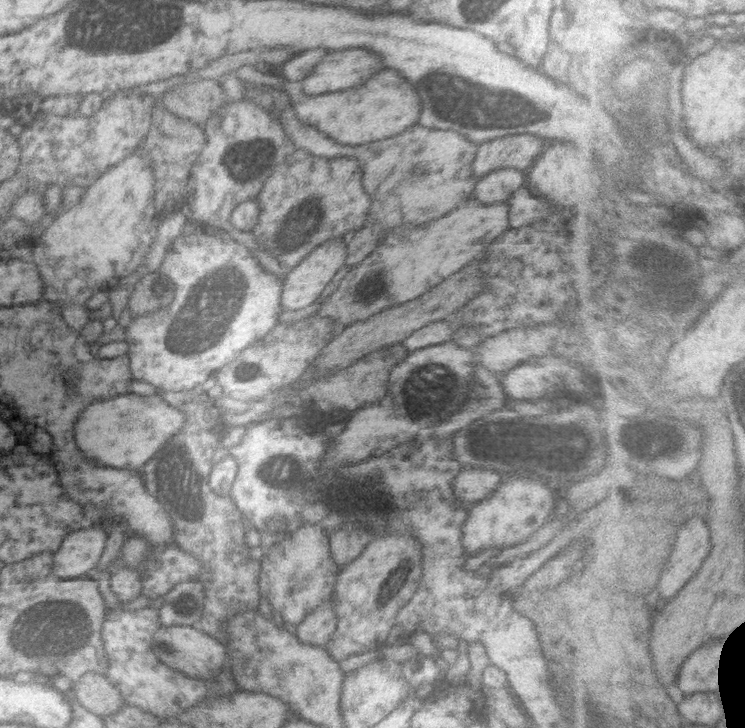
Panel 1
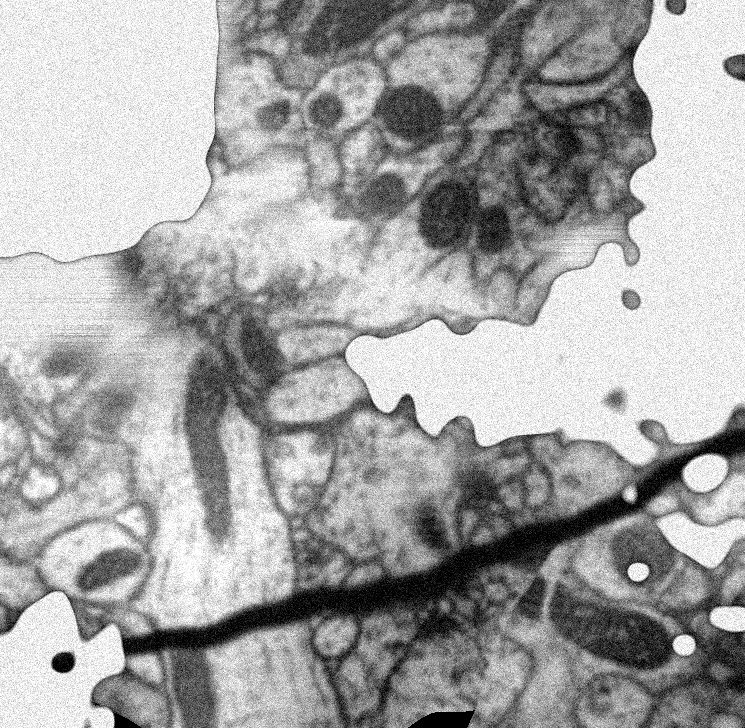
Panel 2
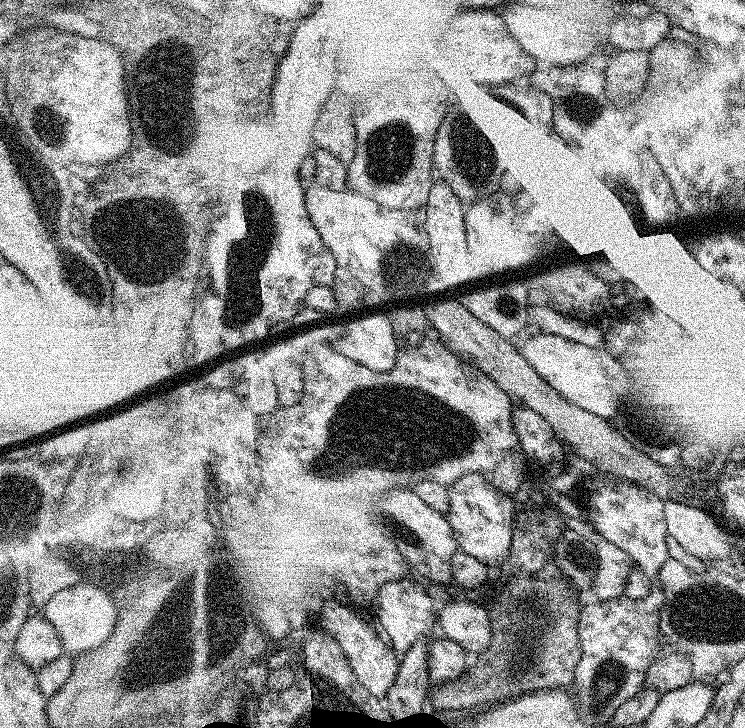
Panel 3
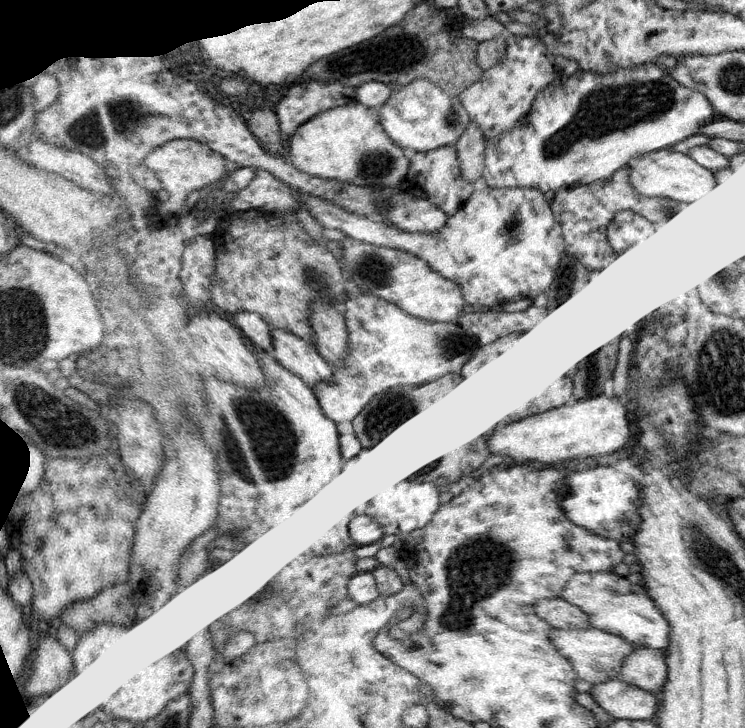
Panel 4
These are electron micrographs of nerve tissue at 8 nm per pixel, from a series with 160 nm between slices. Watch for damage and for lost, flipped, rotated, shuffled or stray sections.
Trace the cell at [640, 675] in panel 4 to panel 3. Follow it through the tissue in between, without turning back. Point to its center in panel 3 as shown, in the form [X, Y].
[470, 573]

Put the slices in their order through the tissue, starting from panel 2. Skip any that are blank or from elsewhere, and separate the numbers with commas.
2, 4, 3, 1

